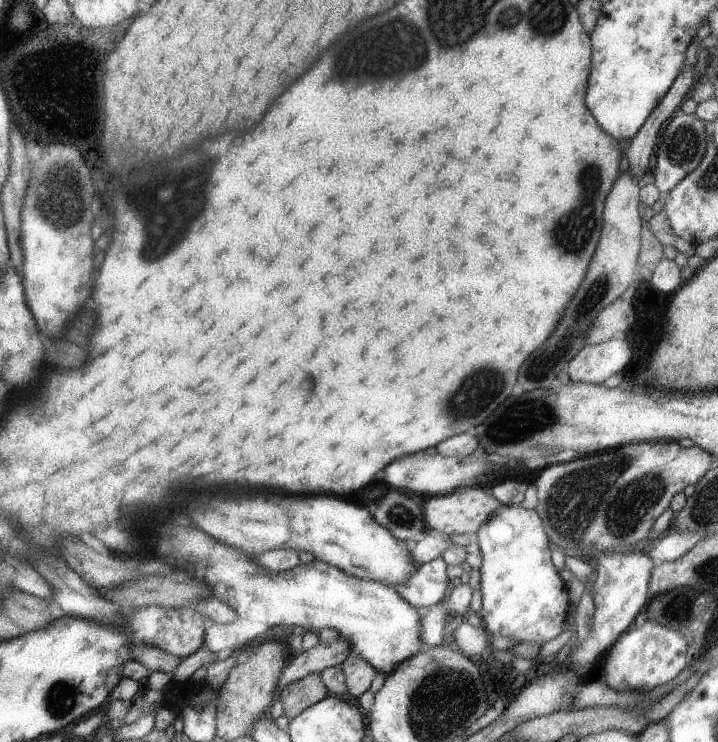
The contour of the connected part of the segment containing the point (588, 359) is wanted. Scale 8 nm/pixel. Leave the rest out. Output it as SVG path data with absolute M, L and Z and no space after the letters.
M612 338L609 341L586 345L568 365L570 381L602 385L608 376L620 372L632 358L626 342Z

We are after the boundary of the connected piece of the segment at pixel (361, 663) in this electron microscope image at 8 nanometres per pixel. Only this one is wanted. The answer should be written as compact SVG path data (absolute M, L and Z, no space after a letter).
M350 653L348 658L339 664L345 676L348 693L353 698L358 698L371 687L377 672L356 653Z

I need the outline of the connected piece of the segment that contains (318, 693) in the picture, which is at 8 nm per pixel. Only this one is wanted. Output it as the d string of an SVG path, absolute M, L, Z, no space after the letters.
M312 673L280 689L283 714L293 719L305 708L330 694L319 673Z

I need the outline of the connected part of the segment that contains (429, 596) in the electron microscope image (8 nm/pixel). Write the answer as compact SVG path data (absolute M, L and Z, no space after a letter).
M435 558L416 569L416 572L403 585L395 589L412 606L434 606L446 599L448 592L448 563L443 558Z

